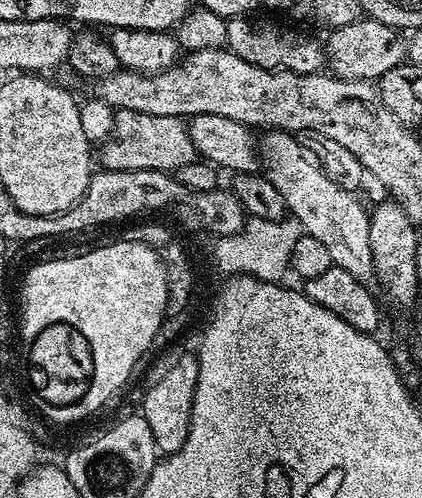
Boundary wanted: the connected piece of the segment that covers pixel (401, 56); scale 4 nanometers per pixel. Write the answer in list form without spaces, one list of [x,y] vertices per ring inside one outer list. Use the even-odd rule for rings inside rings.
[[[361,16],[350,24],[337,26],[326,38],[326,66],[337,78],[366,82],[378,80],[390,68],[401,65],[406,58],[406,42],[401,31],[378,20]],[[401,38],[401,39],[400,39]]]

